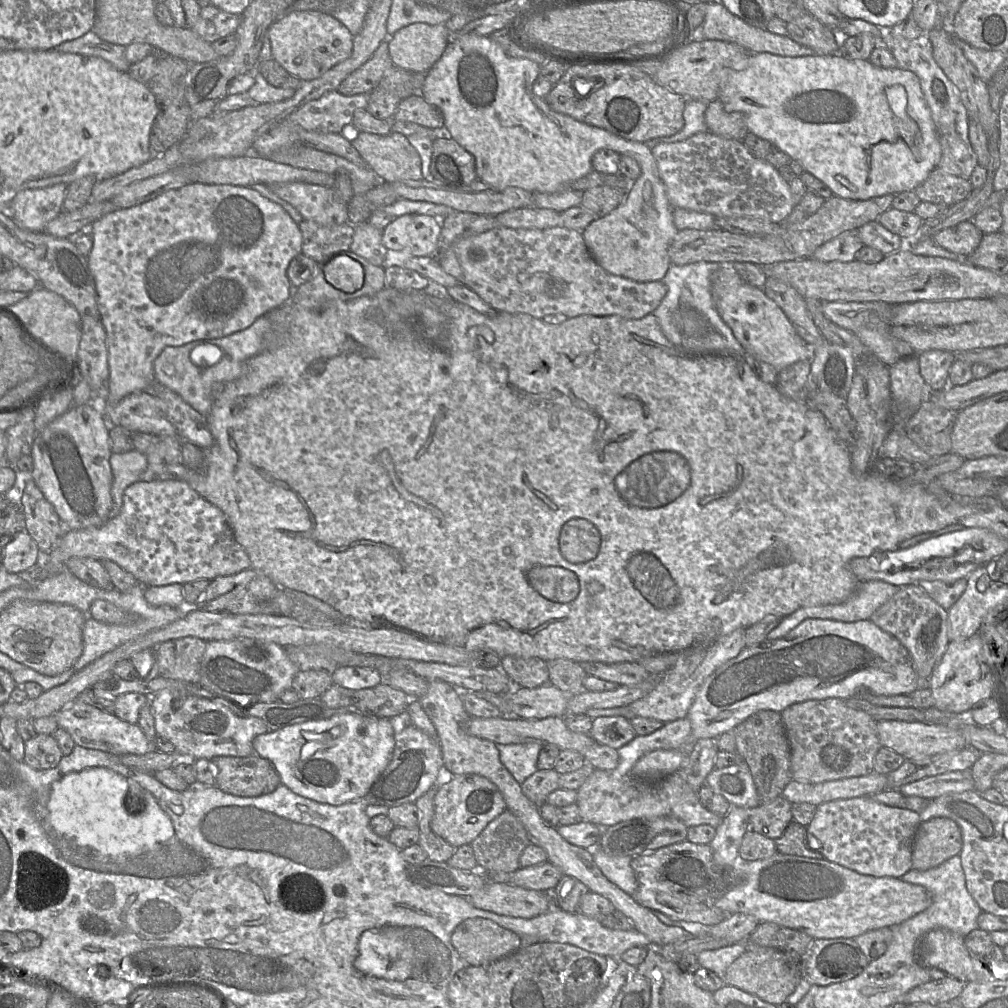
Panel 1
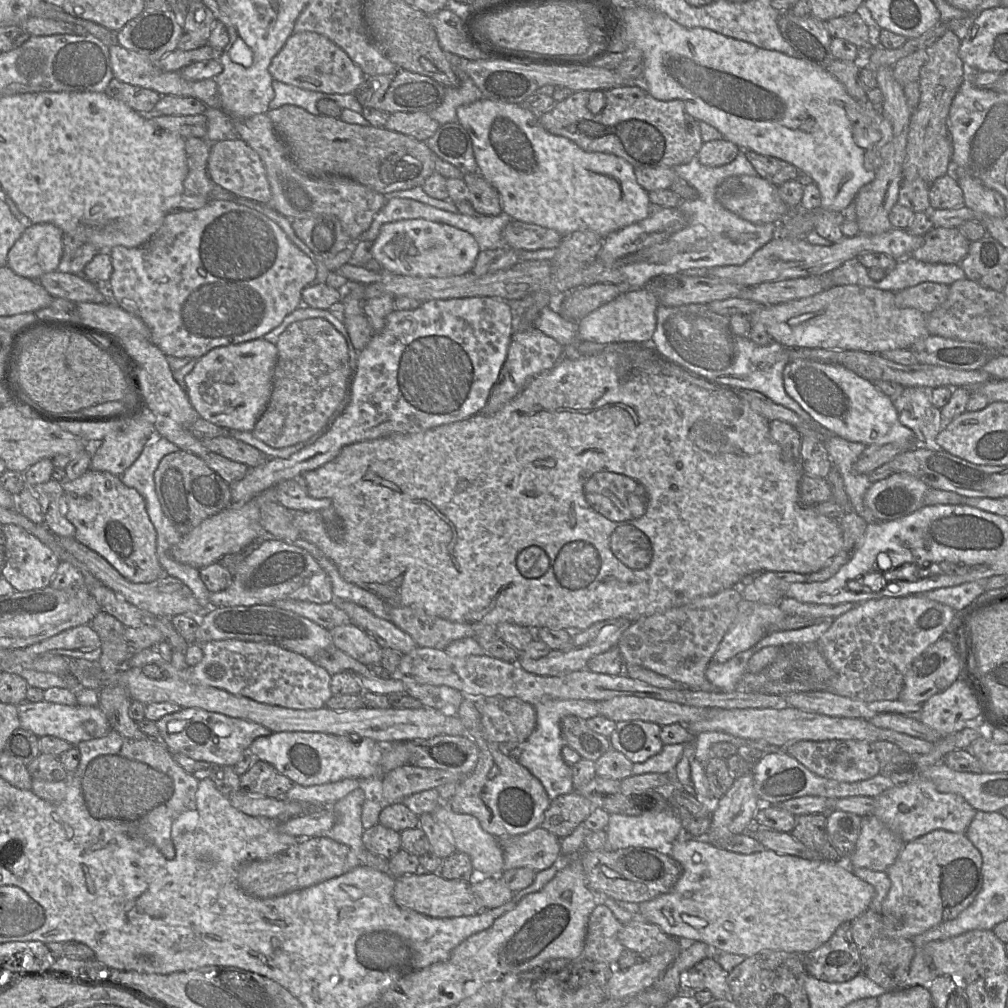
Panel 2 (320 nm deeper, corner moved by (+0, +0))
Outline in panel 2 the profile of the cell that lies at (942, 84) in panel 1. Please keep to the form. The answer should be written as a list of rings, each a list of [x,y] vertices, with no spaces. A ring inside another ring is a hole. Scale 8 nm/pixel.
[[[956,175],[958,185],[963,191],[964,205],[980,215],[1005,217],[1005,199],[998,192],[984,186],[978,179],[968,175]]]

